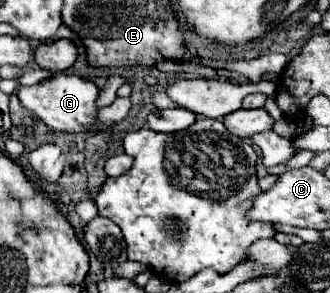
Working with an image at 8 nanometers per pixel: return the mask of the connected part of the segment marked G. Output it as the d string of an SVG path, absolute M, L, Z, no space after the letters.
M65 73L53 75L47 83L39 83L33 87L19 87L17 93L25 109L33 111L47 127L65 133L81 133L97 123L97 115L99 115L99 107L95 103L97 95L99 89L95 87L93 81L87 81L77 75L65 75Z

